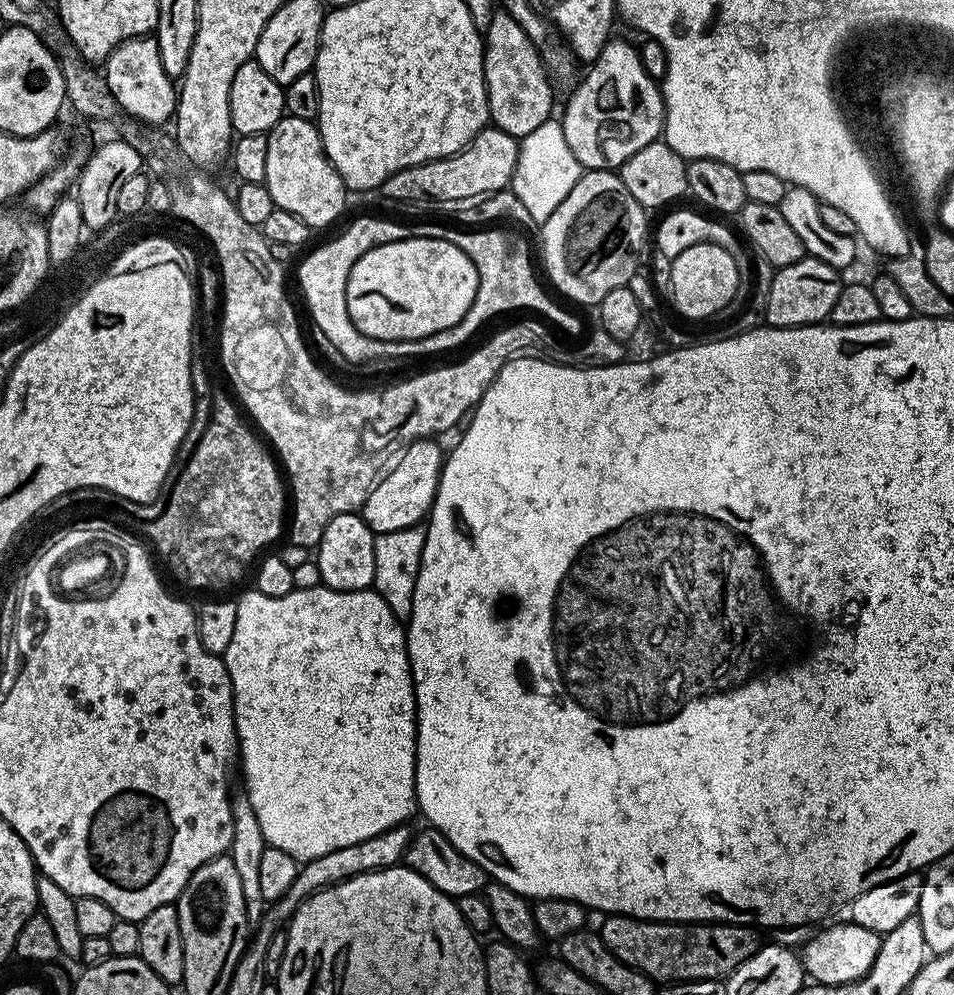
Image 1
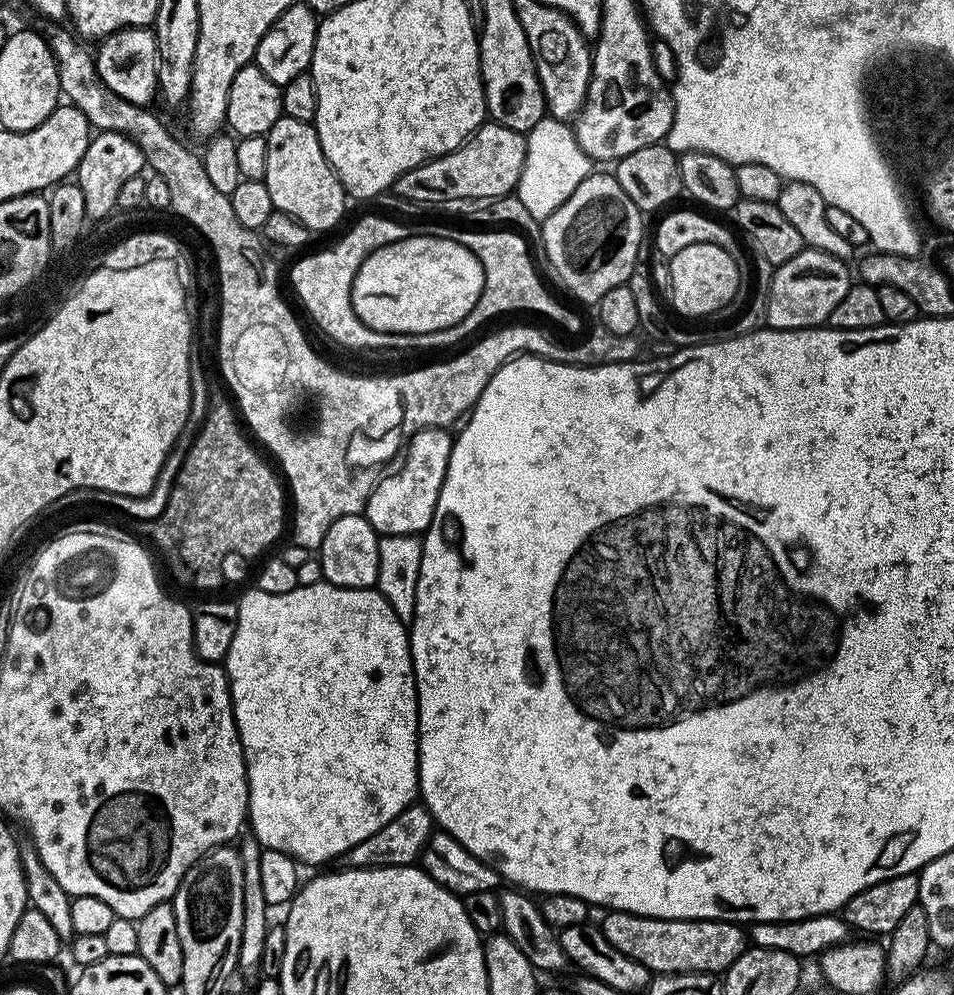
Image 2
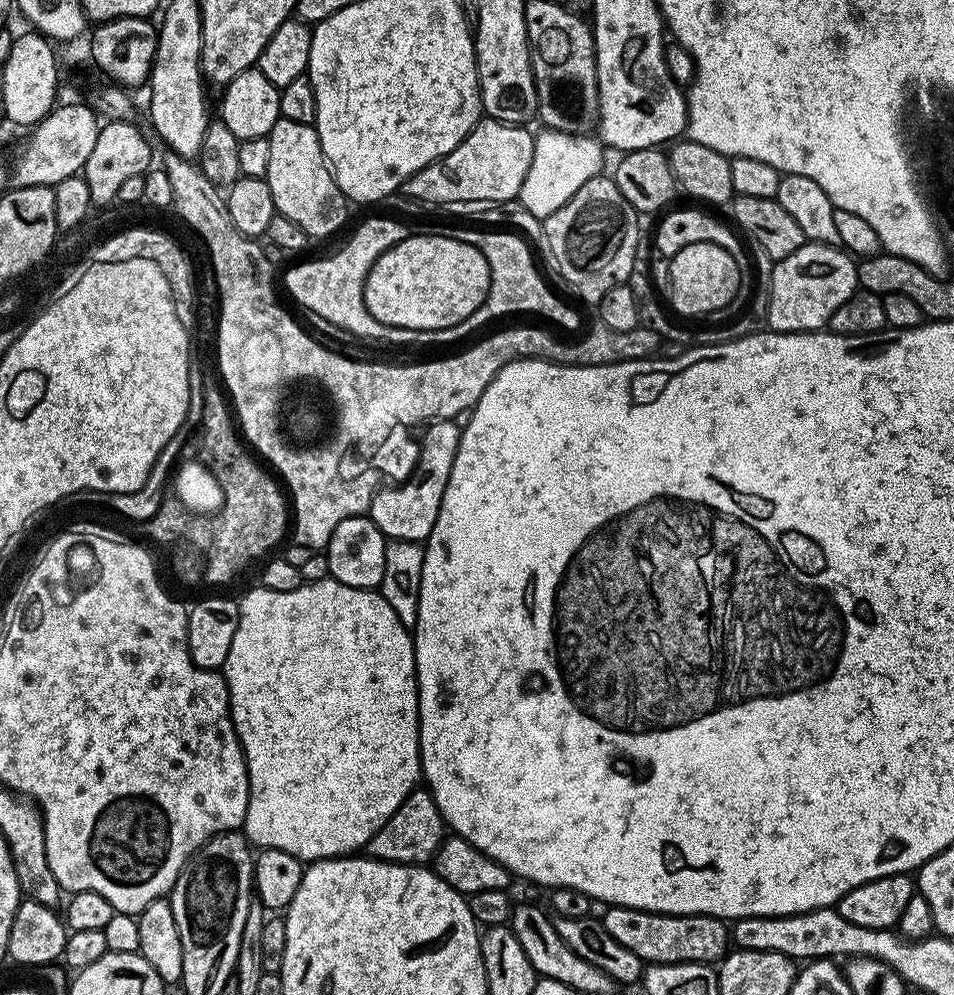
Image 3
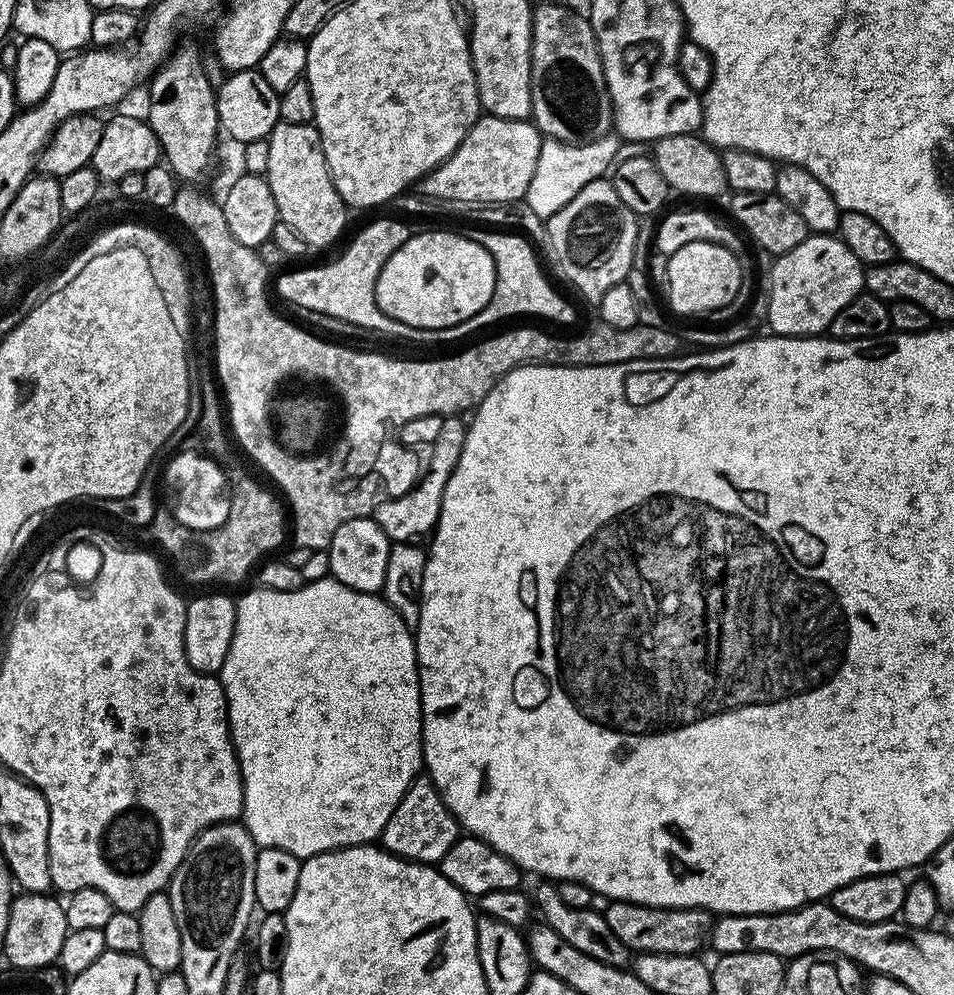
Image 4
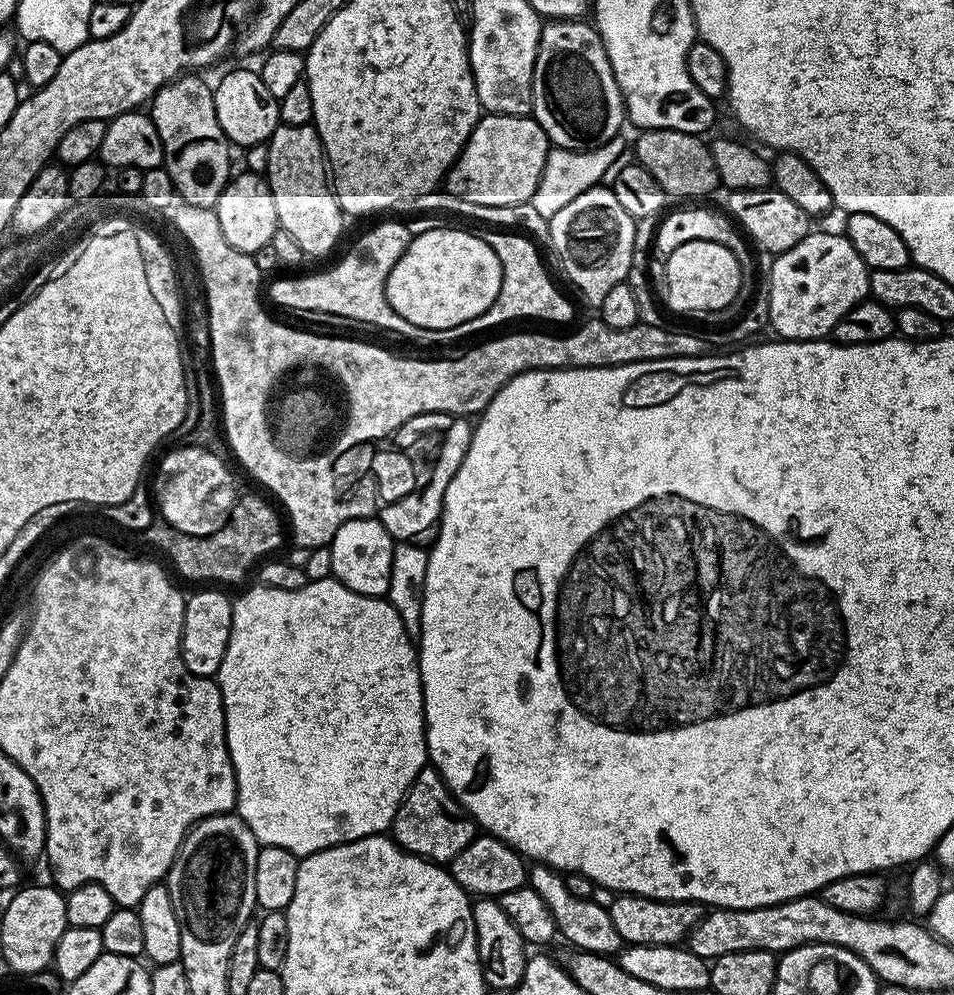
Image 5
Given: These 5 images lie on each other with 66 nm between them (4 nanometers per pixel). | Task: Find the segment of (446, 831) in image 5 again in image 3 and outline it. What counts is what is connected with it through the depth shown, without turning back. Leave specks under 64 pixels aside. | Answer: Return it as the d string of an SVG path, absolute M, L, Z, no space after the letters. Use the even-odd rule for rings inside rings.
M417 786L405 798L402 806L380 829L368 839L366 852L373 860L384 860L388 864L415 864L424 866L435 857L440 844L446 839L446 825L438 806L427 787Z

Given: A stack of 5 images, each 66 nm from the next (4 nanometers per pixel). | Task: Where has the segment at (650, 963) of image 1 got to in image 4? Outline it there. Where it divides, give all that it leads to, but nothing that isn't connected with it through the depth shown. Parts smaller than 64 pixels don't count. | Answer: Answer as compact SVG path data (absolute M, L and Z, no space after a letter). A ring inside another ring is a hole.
M613 900L603 909L604 917L606 922L610 922L610 930L614 930L614 934L618 934L618 938L622 938L622 942L628 947L633 953L643 954L646 952L653 952L654 954L674 954L675 956L694 956L697 955L701 950L700 947L705 947L706 941L710 936L710 916L709 913L699 908L648 908L645 904L631 904L625 900Z

